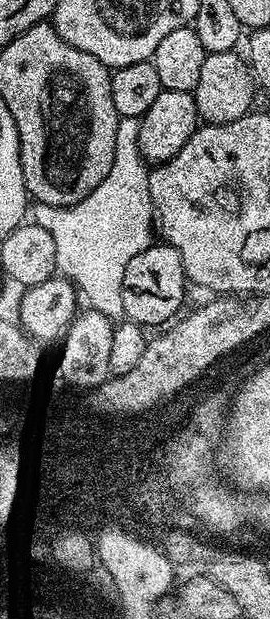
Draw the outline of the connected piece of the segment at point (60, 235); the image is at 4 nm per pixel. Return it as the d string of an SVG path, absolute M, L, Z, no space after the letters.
M121 117L117 120L117 156L111 165L111 173L99 181L99 185L90 195L83 197L70 207L52 207L37 203L32 208L32 222L37 223L47 233L51 233L51 241L55 241L55 261L57 271L69 279L83 296L90 308L98 311L106 318L117 321L125 314L123 309L123 273L131 261L143 249L151 246L152 235L155 235L155 212L149 188L149 172L139 149L139 122L133 117Z

